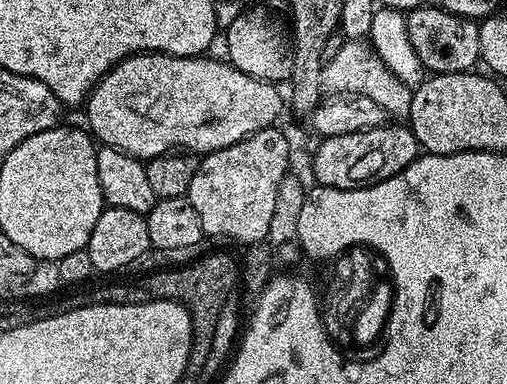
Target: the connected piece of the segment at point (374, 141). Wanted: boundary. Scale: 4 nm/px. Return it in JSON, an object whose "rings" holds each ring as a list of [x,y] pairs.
{"rings":[[[390,123],[374,130],[344,133],[336,137],[324,137],[312,159],[314,180],[321,187],[352,190],[372,187],[376,183],[394,177],[415,160],[420,146],[411,128],[402,123]]]}

